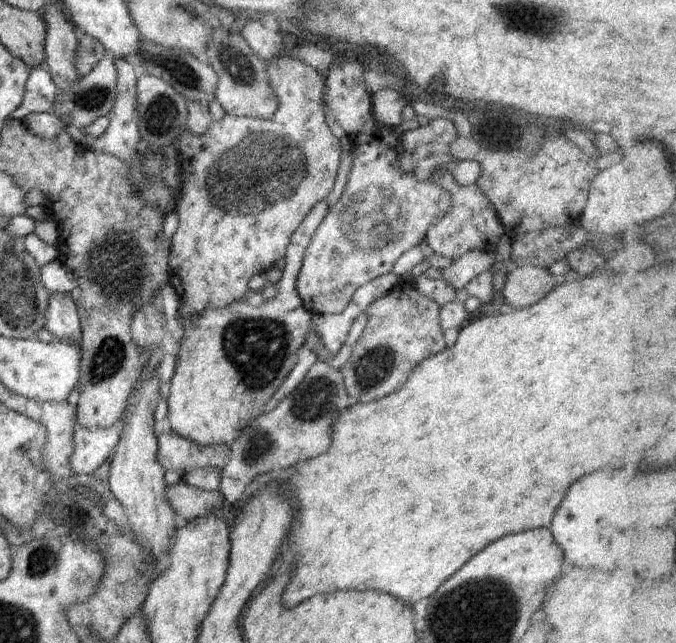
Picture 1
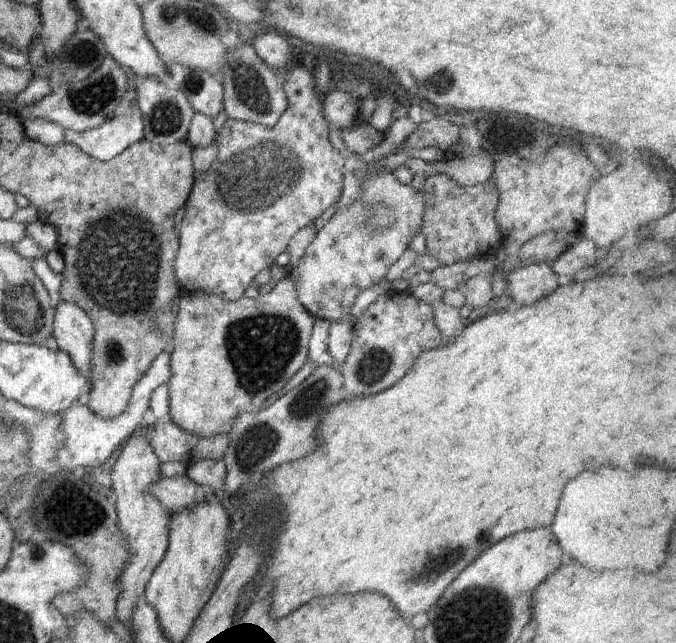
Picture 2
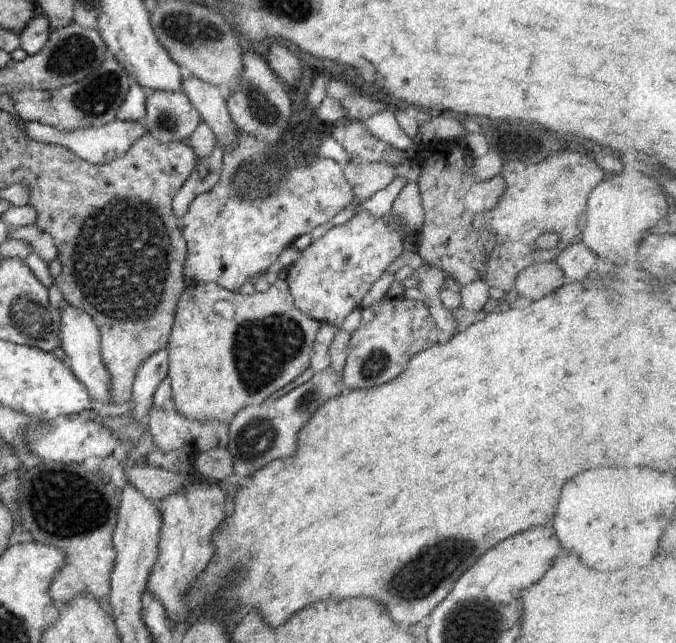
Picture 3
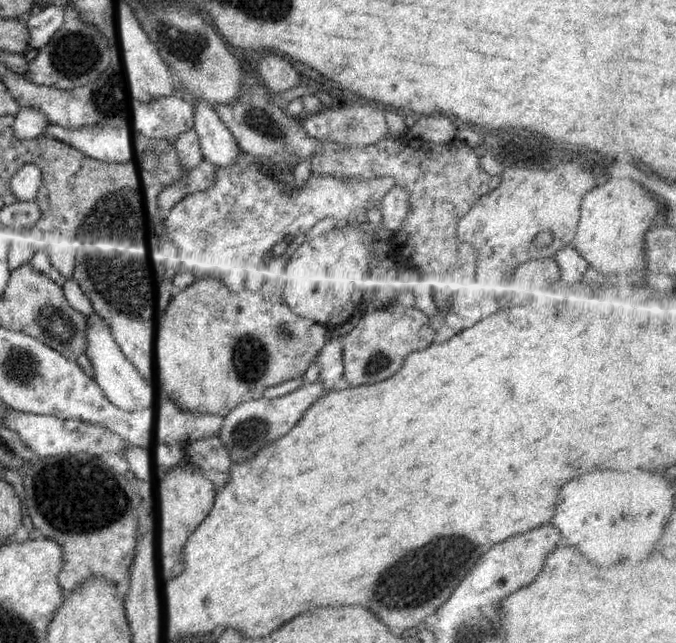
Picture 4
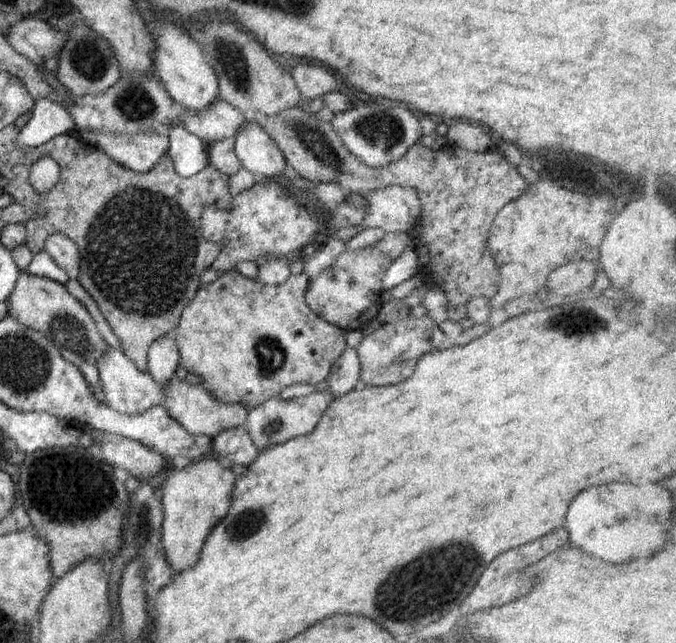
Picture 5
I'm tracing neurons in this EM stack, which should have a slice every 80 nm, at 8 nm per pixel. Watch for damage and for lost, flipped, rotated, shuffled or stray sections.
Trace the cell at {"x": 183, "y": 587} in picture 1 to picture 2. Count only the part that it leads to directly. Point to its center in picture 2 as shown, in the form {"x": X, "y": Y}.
{"x": 181, "y": 587}

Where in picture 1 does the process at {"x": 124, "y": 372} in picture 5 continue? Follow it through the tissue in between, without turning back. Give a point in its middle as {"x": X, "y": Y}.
{"x": 62, "y": 321}

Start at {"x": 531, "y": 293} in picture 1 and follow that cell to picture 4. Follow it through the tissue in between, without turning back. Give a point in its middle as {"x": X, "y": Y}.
{"x": 538, "y": 277}

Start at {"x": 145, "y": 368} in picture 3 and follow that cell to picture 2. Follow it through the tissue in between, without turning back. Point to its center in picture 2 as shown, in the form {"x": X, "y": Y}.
{"x": 89, "y": 441}

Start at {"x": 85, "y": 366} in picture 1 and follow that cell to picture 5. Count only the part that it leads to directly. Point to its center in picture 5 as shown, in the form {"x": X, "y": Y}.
{"x": 140, "y": 236}

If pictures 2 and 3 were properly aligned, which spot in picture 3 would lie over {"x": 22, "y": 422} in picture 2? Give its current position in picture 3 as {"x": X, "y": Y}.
{"x": 22, "y": 422}

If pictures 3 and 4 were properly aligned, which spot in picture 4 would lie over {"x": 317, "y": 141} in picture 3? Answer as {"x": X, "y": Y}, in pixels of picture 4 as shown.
{"x": 304, "y": 141}

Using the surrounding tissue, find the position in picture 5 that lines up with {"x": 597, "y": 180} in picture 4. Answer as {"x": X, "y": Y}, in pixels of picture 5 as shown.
{"x": 625, "y": 190}

